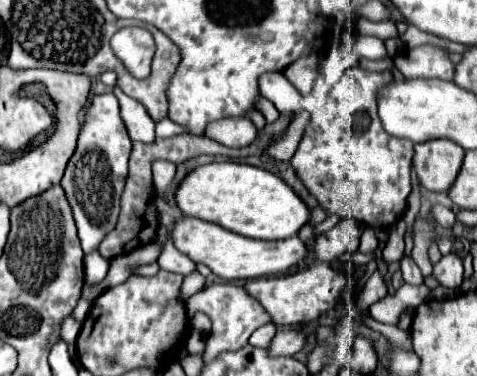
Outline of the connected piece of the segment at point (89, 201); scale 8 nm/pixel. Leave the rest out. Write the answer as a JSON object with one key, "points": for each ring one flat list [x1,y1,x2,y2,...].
{"points":[[113,93,93,95,85,113,85,121,81,125,81,133,77,137,77,149,69,159,69,165,61,179,61,187,69,197,69,205,73,209,77,225,77,235,85,253,95,251,101,239,117,223,121,209,121,193,127,179,129,153,131,139,119,115,117,97]]}

